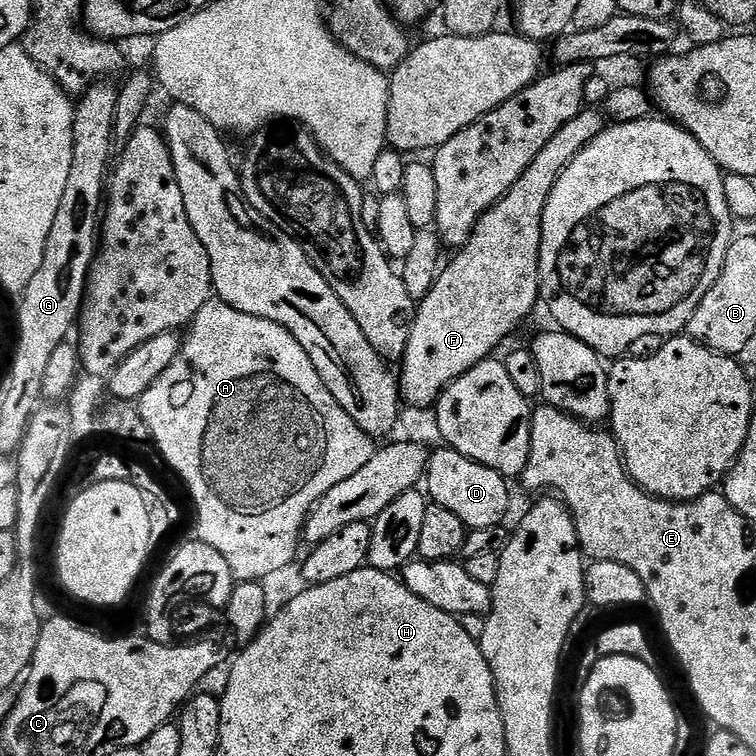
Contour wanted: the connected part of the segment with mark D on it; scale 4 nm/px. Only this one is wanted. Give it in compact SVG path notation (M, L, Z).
M440 446L437 452L433 451L428 458L428 470L426 473L427 495L431 503L438 506L446 506L446 510L451 510L453 514L458 514L462 522L469 530L473 528L499 528L505 523L504 515L508 512L508 484L505 477L498 475L490 466L482 466L462 454L458 454L454 449L447 446Z

